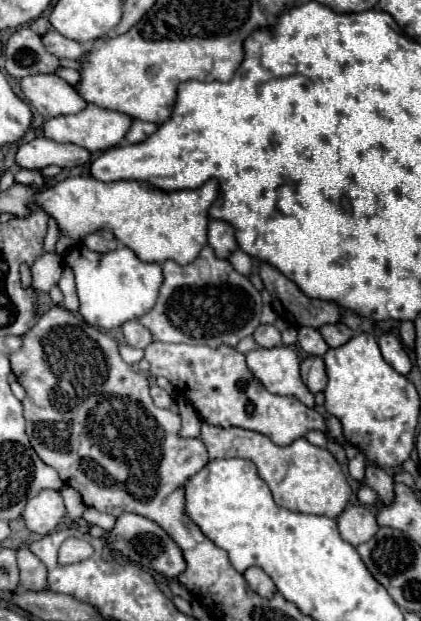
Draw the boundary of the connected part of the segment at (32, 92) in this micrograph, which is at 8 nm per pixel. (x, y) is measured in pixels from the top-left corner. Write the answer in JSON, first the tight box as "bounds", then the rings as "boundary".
{"bounds":[20,73,86,117],"boundary":[[[36,73],[22,77],[20,89],[44,117],[70,115],[86,107],[86,101],[76,93],[76,89],[58,75]]]}

